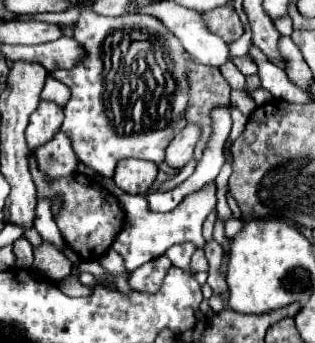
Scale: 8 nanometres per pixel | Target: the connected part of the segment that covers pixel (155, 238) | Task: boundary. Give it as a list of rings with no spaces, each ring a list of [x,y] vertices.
[[[213,180],[211,184],[205,184],[203,188],[199,188],[197,192],[187,194],[175,210],[165,212],[165,214],[157,212],[155,220],[153,220],[155,224],[147,224],[147,200],[143,196],[131,196],[131,194],[121,196],[121,206],[123,206],[123,210],[129,218],[129,226],[119,232],[119,236],[115,238],[111,248],[117,254],[121,254],[123,262],[125,262],[125,268],[129,272],[137,270],[145,262],[151,262],[151,260],[163,256],[167,252],[167,248],[171,248],[173,244],[179,244],[183,240],[193,242],[197,248],[203,248],[205,240],[201,236],[201,224],[207,218],[207,214],[211,210],[215,210],[215,204],[217,204],[215,194],[217,194],[217,186],[215,186],[215,180]]]

